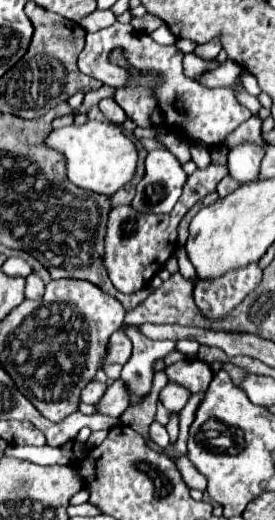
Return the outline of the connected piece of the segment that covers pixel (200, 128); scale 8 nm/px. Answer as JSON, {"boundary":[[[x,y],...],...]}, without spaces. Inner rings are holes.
{"boundary":[[[112,24],[94,34],[86,34],[86,46],[78,56],[78,68],[82,74],[92,76],[112,88],[124,88],[132,78],[132,72],[140,72],[141,75],[145,72],[158,74],[160,82],[153,93],[164,116],[164,124],[170,126],[172,132],[186,136],[196,146],[210,150],[212,146],[224,144],[228,134],[232,134],[242,122],[250,118],[250,110],[238,102],[236,88],[208,88],[184,76],[182,58],[184,54],[176,48],[176,44],[162,46],[150,34],[134,30],[130,24]],[[118,48],[122,48],[122,56],[128,66],[118,66],[110,60],[112,52]]]}

